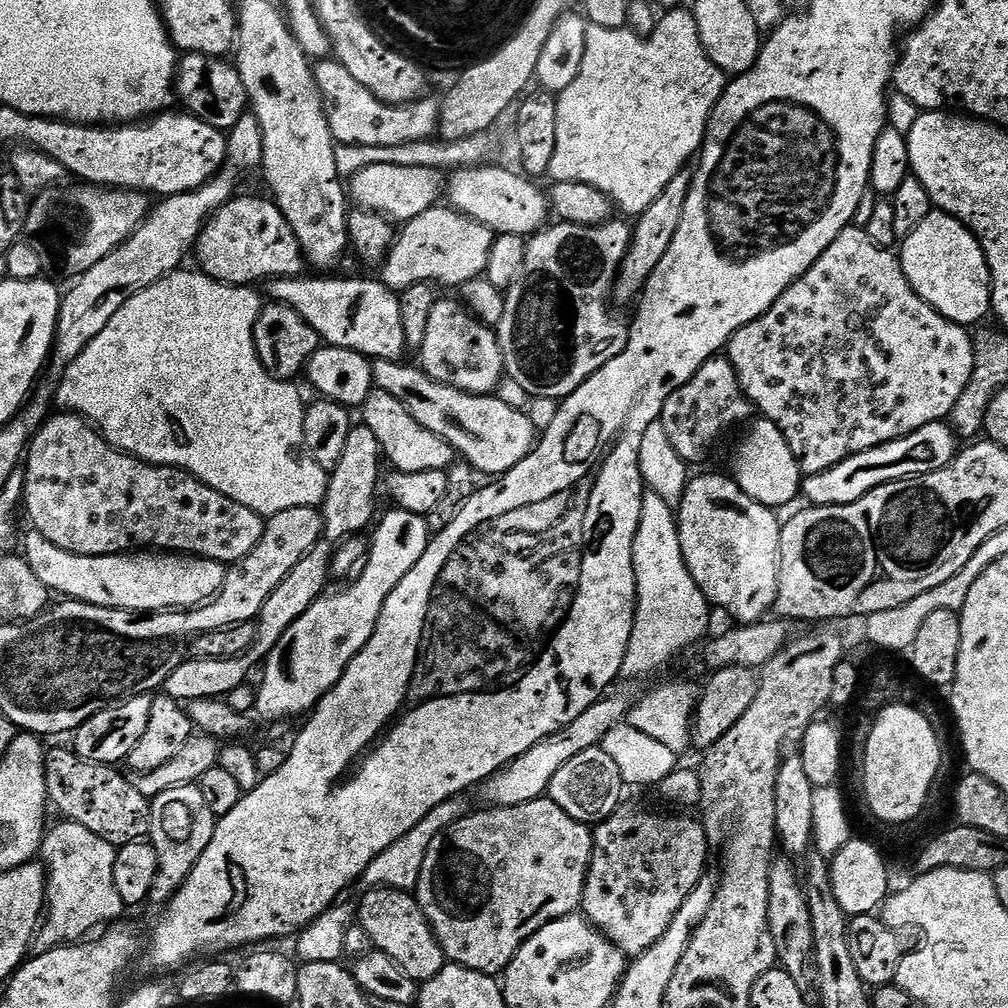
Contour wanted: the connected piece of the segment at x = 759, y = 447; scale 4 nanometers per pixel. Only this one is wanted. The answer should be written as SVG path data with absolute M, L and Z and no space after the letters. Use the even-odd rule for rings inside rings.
M756 418L751 421L748 433L740 440L736 448L736 457L732 460L731 479L754 502L773 510L781 510L802 492L802 473L800 462L794 450L786 442L782 430L772 420Z

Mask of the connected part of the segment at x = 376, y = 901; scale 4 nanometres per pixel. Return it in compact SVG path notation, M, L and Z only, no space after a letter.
M374 888L365 893L360 900L360 908L358 904L358 922L362 930L370 934L373 949L398 962L398 966L417 982L434 978L434 974L438 974L438 970L442 970L446 963L444 951L436 941L415 895L402 888Z

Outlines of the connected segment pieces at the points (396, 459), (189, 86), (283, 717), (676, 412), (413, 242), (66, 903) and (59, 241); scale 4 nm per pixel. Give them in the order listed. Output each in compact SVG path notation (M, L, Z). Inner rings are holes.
M379 390L372 391L370 398L366 398L362 415L364 415L362 424L369 427L378 440L383 459L387 462L389 460L392 463L391 467L397 472L445 471L451 468L457 459L458 453L455 448L451 448L445 440L438 438L438 434L430 434L430 430L426 430L426 426L414 422L410 410L406 410L406 406L402 406L402 402L398 402L398 398L390 398L390 394Z
M201 52L181 55L176 69L174 96L185 113L197 116L202 122L221 130L230 130L246 115L250 101L246 86L242 86L240 71L235 63L219 56L207 56Z
M393 507L393 512L388 512L375 525L376 533L372 536L372 544L367 545L366 559L359 569L358 575L344 588L344 592L332 592L320 595L317 600L289 629L278 639L278 644L269 653L263 665L264 677L258 683L256 694L255 715L267 722L288 722L291 716L303 717L311 713L316 703L342 678L346 666L360 653L362 646L370 642L370 634L378 626L378 618L382 614L382 606L386 606L386 598L414 570L418 558L426 554L426 546L430 539L428 521L417 513L408 513L402 507Z
M713 358L701 366L698 374L690 378L690 382L686 382L681 388L674 390L670 398L666 398L658 422L666 426L670 446L678 450L678 454L688 465L696 466L707 458L708 451L731 428L744 423L747 425L753 416L753 406L738 382L738 374L732 369L732 361L727 358Z
M437 206L426 210L426 214L418 214L418 218L407 221L401 228L404 229L401 232L399 229L387 256L382 261L384 269L378 272L379 279L383 280L385 286L393 292L399 294L410 286L425 282L431 282L436 286L445 284L446 287L456 290L460 285L481 279L487 273L494 233L485 224L472 220L463 212L458 212L451 206Z
M61 819L59 823L53 828L51 825L42 845L42 856L45 856L43 859L46 861L48 891L46 893L46 915L43 917L34 941L37 953L75 945L91 937L93 935L91 932L95 928L103 929L108 926L103 926L103 924L118 919L123 912L126 912L126 906L122 898L118 898L118 889L114 886L114 864L118 849L110 842L106 842L106 838L98 838L98 834L86 830L86 826L78 826L78 822Z
M83 182L73 185L72 190L68 186L57 186L39 193L31 201L24 231L33 241L48 240L42 244L47 259L57 260L72 278L78 278L90 270L90 266L102 262L106 254L136 231L136 227L148 217L150 203L145 193L127 188L105 188Z

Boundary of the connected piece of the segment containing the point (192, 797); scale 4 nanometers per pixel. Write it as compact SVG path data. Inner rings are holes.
M199 783L166 790L162 794L151 797L150 803L152 806L150 843L158 854L160 867L158 878L154 878L150 900L151 903L164 906L186 882L198 858L202 858L202 850L210 846L210 838L214 838L218 817L212 812L210 802L206 802L206 794L202 794Z

